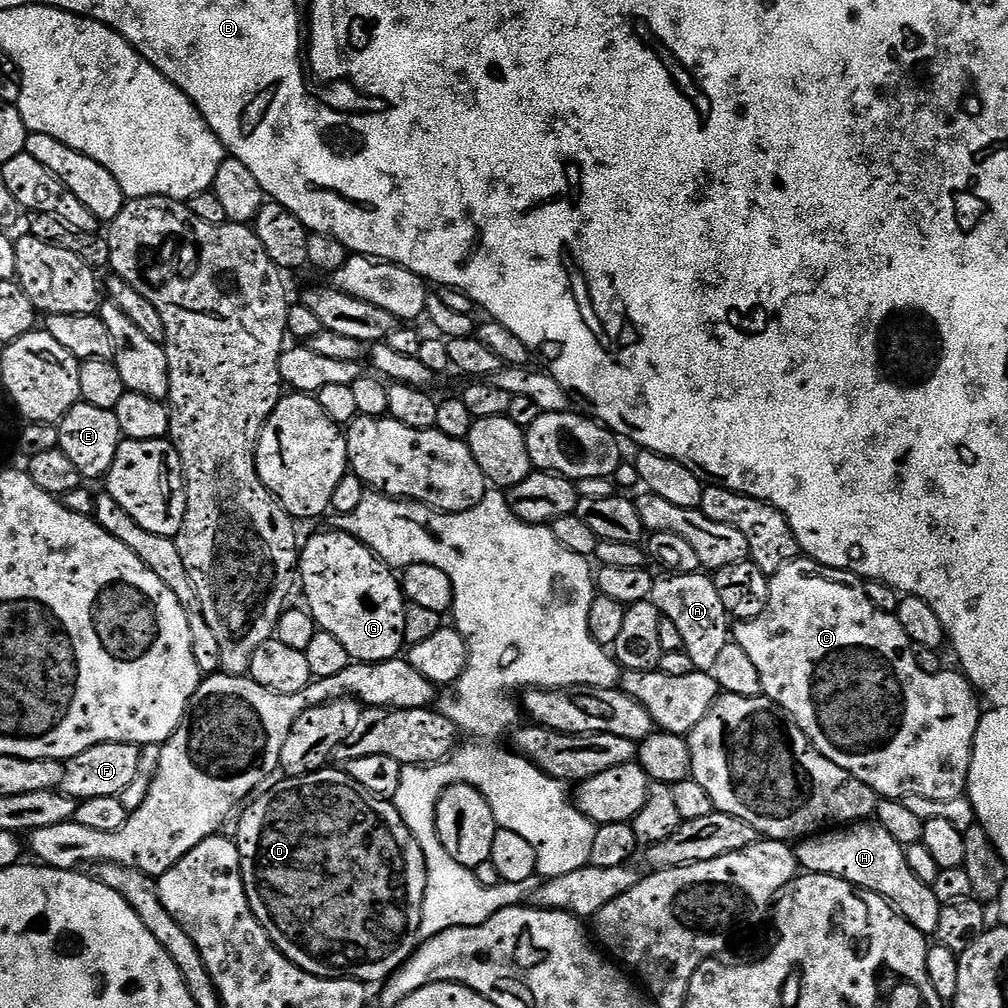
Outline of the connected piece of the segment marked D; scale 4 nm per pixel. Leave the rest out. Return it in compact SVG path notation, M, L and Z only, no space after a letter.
M329 766L323 768L321 772L305 776L289 776L281 781L281 784L274 785L269 792L261 791L247 805L249 808L245 807L239 813L239 816L241 815L240 825L237 826L236 833L234 833L234 839L240 851L240 869L250 906L254 910L258 922L262 922L266 934L272 939L277 950L302 970L325 978L351 978L368 986L376 983L379 985L393 972L397 972L412 957L413 952L421 943L420 923L428 889L426 858L422 854L414 834L410 834L406 822L402 822L395 803L391 799L366 790L366 786L358 786L358 782L354 782L354 778L350 778L347 770L340 769L339 772L335 766Z

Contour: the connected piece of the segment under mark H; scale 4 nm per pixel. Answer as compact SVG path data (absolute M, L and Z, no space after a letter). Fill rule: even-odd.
M857 822L806 836L795 845L796 863L805 873L817 872L848 880L857 889L881 896L895 911L905 916L913 928L935 933L942 905L932 893L932 885L922 882L906 862L905 845L894 842L881 824Z

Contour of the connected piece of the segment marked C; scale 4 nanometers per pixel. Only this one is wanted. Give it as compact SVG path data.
M801 558L782 566L782 570L778 570L770 577L768 585L770 598L766 602L766 610L762 610L758 618L739 621L734 628L734 642L742 646L742 650L746 650L746 655L754 661L754 667L758 669L758 674L762 678L763 695L769 696L774 703L782 706L787 716L798 722L802 734L806 734L812 745L823 756L830 758L834 766L854 774L858 782L866 782L866 786L870 786L870 790L874 790L877 797L889 800L912 798L908 796L921 796L924 800L956 800L959 796L963 797L968 786L974 734L978 730L978 722L982 715L981 697L968 677L956 670L926 674L926 670L918 666L914 645L906 630L902 630L893 613L878 610L878 606L870 602L864 589L865 581L852 572L819 564L817 560L811 558Z

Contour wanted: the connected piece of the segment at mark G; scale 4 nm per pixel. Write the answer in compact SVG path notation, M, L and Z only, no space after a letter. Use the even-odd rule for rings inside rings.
M335 530L329 532L320 532L317 536L312 536L308 541L303 541L302 547L298 552L298 580L302 585L304 583L304 596L306 607L311 612L314 619L316 619L317 629L321 632L329 632L334 634L334 638L338 638L338 642L342 642L342 646L346 646L346 654L352 656L353 661L362 664L377 664L378 662L386 662L387 660L395 660L405 651L406 641L404 635L406 634L406 601L404 599L404 590L401 581L391 572L389 565L381 560L375 552L372 551L369 545L364 544L360 540L355 540L353 536L343 535Z

